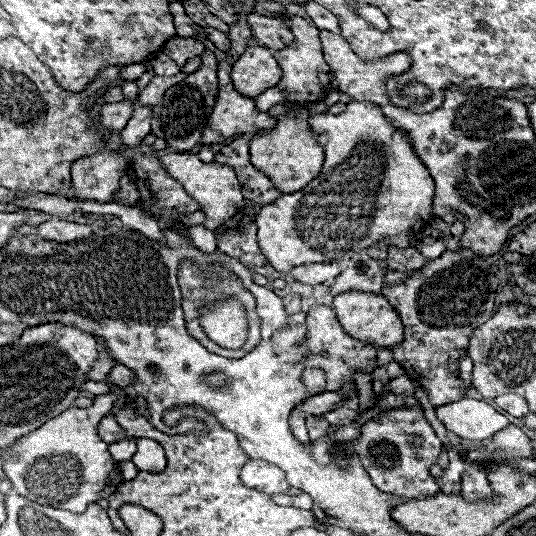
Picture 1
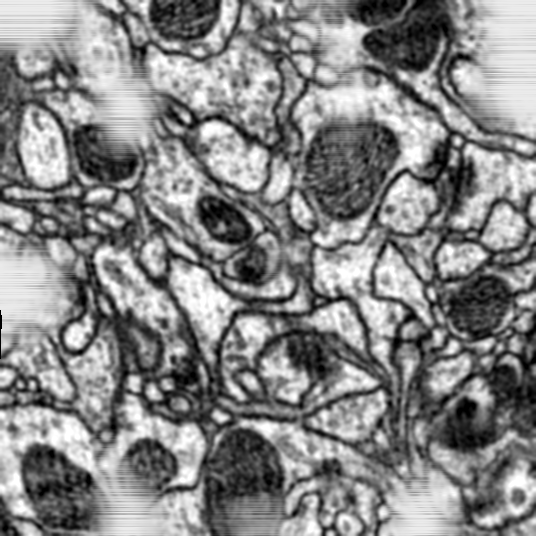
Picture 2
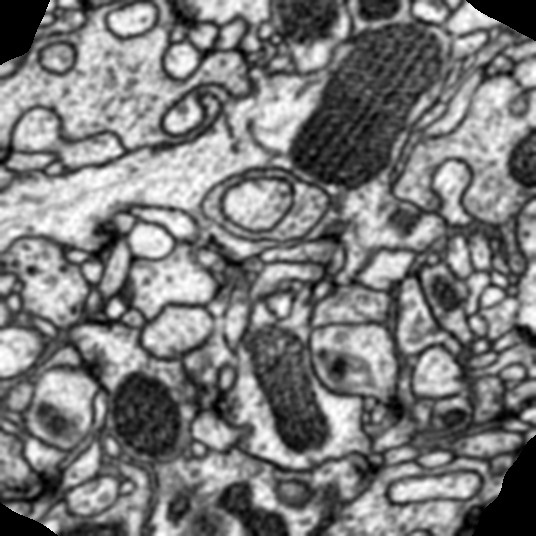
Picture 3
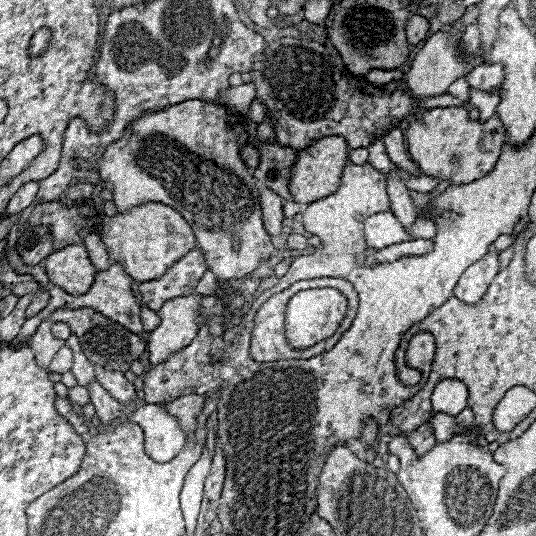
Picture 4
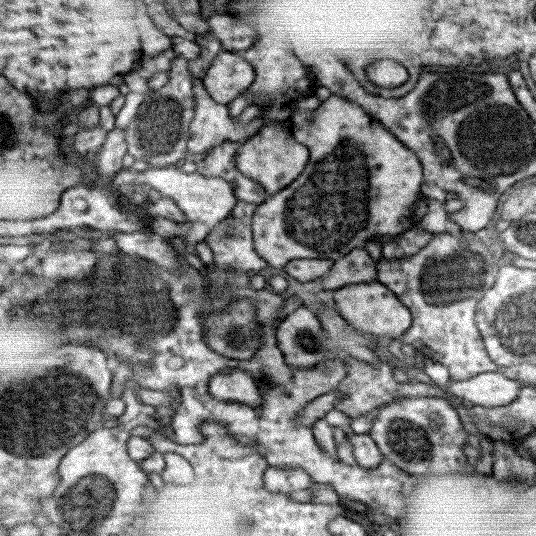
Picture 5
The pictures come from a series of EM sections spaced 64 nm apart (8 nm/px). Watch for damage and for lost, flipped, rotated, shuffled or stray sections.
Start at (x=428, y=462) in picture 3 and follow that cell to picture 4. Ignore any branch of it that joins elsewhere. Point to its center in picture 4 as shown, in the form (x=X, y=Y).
(x=25, y=196)

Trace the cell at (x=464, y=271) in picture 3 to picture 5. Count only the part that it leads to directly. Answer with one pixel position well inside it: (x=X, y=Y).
(x=111, y=158)

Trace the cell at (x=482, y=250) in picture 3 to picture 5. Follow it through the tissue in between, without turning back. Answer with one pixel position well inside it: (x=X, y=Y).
(x=88, y=142)

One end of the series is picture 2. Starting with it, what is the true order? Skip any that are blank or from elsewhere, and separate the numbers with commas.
2, 5, 1, 4, 3

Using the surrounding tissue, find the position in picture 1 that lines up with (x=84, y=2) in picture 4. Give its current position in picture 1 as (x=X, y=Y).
(x=524, y=70)

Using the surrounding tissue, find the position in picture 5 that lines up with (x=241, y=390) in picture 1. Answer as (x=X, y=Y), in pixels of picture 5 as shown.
(x=258, y=393)

